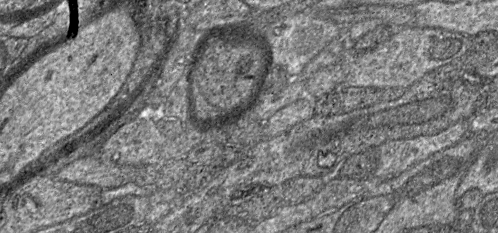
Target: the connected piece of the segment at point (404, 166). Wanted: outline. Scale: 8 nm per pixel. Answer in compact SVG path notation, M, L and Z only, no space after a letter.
M461 120L435 135L419 136L412 139L386 141L376 149L377 166L372 174L372 177L382 181L397 177L414 165L427 160L434 154L454 146L460 142L467 134L468 121Z

